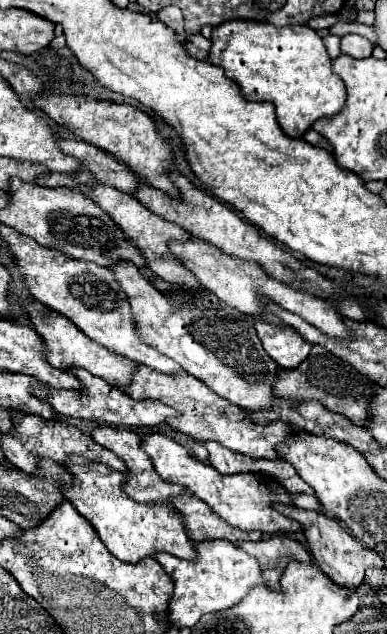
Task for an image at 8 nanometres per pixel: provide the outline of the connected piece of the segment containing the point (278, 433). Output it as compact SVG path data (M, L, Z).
M140 365L136 377L132 377L132 385L128 385L128 389L122 389L122 391L128 393L136 401L158 399L164 405L176 409L176 417L172 417L172 421L166 421L170 429L180 431L192 437L194 441L216 441L232 451L238 451L254 459L278 459L274 445L292 437L290 427L284 425L282 421L272 421L266 425L254 423L242 407L218 397L200 379L184 371L178 375L164 375L164 373L156 373L154 369Z

